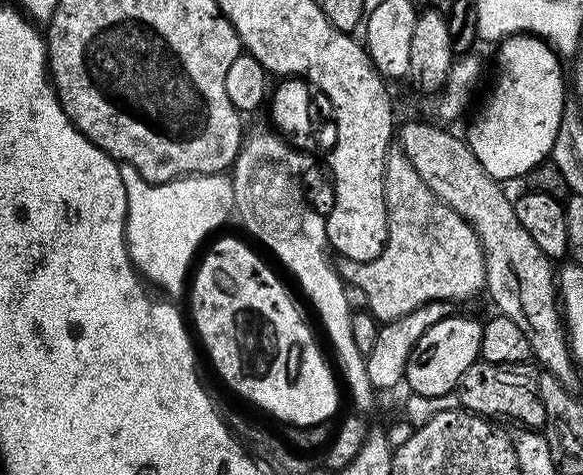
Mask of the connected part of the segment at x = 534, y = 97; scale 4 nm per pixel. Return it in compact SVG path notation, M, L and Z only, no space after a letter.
M512 37L504 45L504 52L500 55L504 71L508 74L504 79L504 107L486 108L469 125L466 134L468 148L478 157L482 169L486 169L486 173L490 173L490 177L497 181L516 179L519 175L520 178L527 176L528 172L551 156L554 132L561 122L560 114L564 111L564 83L560 79L552 79L553 48L536 37Z

